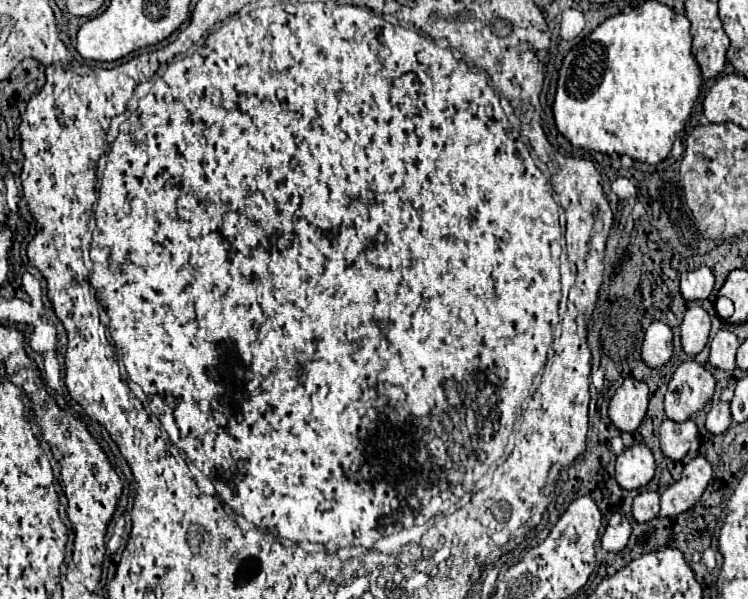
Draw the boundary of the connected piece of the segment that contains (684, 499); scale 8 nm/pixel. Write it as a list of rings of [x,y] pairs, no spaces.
[[[696,456],[684,468],[682,478],[660,496],[660,516],[678,516],[692,508],[712,478],[712,464],[704,456]]]

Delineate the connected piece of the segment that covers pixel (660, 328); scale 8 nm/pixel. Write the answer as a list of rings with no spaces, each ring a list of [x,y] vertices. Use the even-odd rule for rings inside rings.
[[[652,322],[644,334],[642,360],[650,368],[660,368],[670,360],[672,352],[674,352],[674,344],[672,344],[670,326],[664,322]]]

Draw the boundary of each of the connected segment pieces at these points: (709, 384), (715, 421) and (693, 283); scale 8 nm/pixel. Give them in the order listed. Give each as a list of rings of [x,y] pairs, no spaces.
[[[696,360],[682,362],[668,384],[664,400],[666,416],[674,422],[688,420],[712,398],[714,386],[716,378],[710,370],[706,370]]]
[[[724,400],[714,404],[706,416],[706,428],[710,434],[722,434],[730,426],[730,422],[732,422],[730,402],[724,402]]]
[[[698,266],[680,274],[680,292],[686,300],[704,300],[714,288],[714,274],[708,266]]]

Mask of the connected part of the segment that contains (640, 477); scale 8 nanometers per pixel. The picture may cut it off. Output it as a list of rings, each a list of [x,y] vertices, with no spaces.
[[[634,444],[616,458],[616,480],[626,490],[638,490],[654,478],[656,460],[646,444]]]

